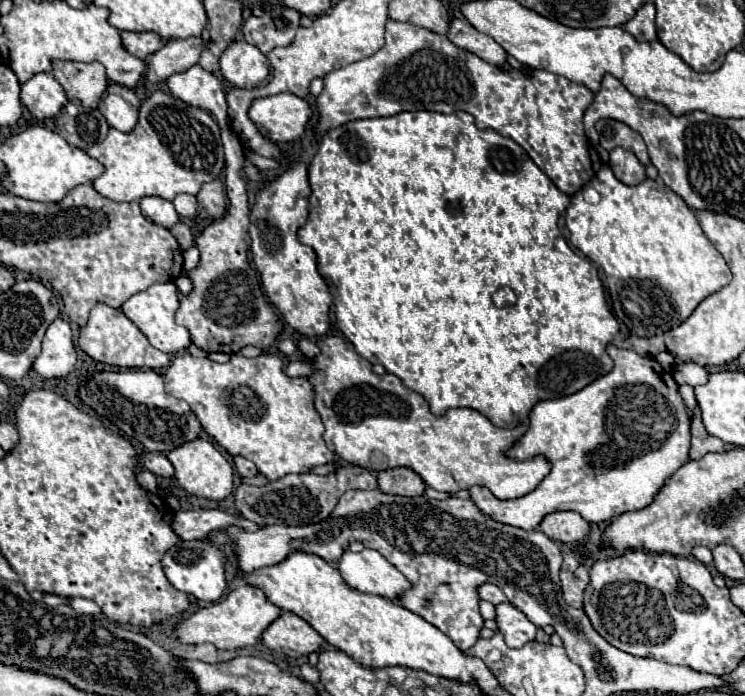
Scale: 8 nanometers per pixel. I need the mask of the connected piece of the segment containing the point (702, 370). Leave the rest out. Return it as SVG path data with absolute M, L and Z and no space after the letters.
M680 363L680 365L676 365L674 367L674 379L680 383L680 385L684 385L684 383L688 383L688 385L704 385L706 381L708 381L708 369L706 367L700 367L700 365L696 365L696 363Z

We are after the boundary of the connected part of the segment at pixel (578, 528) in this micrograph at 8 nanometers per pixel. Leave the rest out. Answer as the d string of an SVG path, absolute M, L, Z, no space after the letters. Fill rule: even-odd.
M556 511L542 519L540 531L544 531L550 539L562 543L578 543L588 537L590 523L574 511Z

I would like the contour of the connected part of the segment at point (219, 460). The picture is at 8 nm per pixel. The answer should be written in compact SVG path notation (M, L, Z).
M200 437L196 441L184 443L182 447L170 451L166 457L170 459L170 463L176 469L178 485L182 489L186 489L188 493L192 493L196 497L202 497L202 499L210 499L210 501L222 501L222 499L226 499L232 493L234 469L230 465L230 461L206 437Z

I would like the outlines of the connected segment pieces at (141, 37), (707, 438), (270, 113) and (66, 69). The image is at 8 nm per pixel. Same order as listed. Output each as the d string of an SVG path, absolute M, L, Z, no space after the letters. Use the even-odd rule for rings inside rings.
M122 31L120 37L122 37L124 49L126 49L128 53L132 53L134 57L140 57L140 59L148 57L150 53L158 51L158 49L164 45L164 41L162 41L156 33L150 33L150 31L146 31L146 33Z
M694 407L694 417L692 417L692 449L690 449L690 459L700 459L710 451L724 451L726 445L722 439L712 437L710 433L706 433L706 427L702 425L702 415L700 409Z
M278 93L256 99L250 107L250 119L272 141L294 143L304 139L312 117L312 107L294 93Z
M54 61L52 75L64 87L68 99L80 99L82 107L92 109L98 105L102 93L108 87L108 77L102 63L76 63Z

